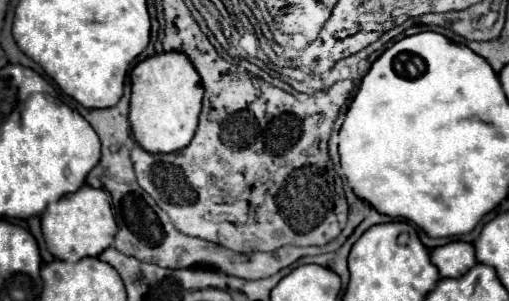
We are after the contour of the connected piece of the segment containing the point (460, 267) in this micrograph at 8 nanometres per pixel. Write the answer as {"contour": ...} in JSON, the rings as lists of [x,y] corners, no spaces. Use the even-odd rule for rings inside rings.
{"contour":[[[451,241],[431,251],[431,263],[439,269],[441,277],[461,277],[477,263],[475,249],[465,241]]]}

